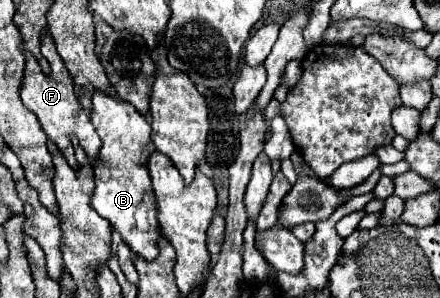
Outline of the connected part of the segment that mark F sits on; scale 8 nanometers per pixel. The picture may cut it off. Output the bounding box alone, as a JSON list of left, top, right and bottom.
[21,34,101,170]

